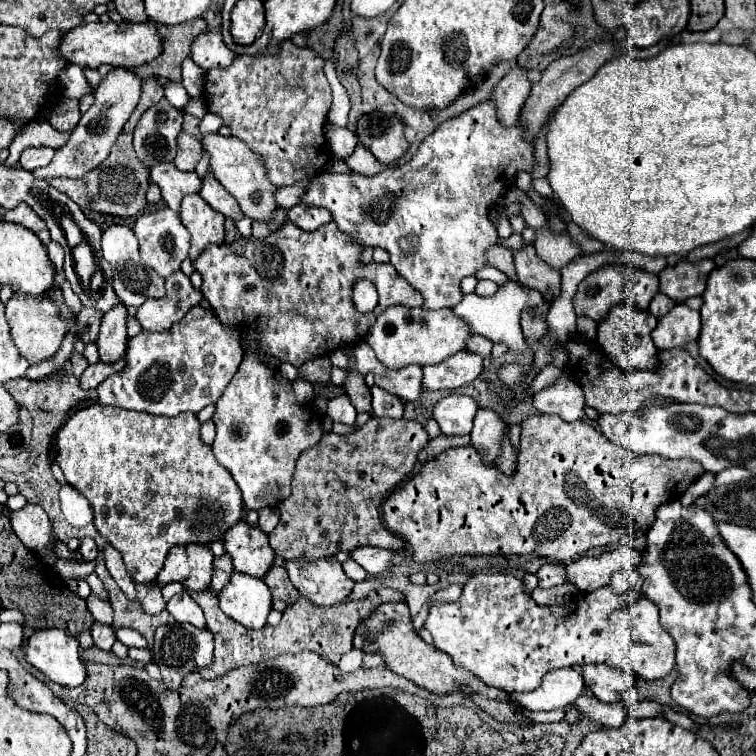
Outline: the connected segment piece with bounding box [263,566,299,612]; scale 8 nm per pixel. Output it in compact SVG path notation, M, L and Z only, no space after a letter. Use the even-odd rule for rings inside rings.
M281 566L271 568L271 570L265 574L263 582L269 586L269 590L271 590L271 594L273 594L273 608L275 608L275 610L281 610L281 612L283 612L285 608L289 608L289 606L293 606L293 604L297 602L299 592L297 592L295 586L291 584L285 568L281 568Z

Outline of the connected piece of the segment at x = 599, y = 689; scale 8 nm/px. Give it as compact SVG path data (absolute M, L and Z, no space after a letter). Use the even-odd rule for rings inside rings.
M587 664L581 668L583 680L587 676L587 688L605 704L615 704L621 694L635 684L635 674L619 670L607 664Z

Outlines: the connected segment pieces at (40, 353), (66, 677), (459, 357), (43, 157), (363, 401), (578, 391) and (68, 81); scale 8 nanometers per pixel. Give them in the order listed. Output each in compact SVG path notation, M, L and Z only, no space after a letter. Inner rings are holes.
M15 292L9 298L9 302L5 304L5 312L7 312L7 322L11 326L11 338L13 338L15 346L19 348L21 356L31 366L55 356L67 330L59 318L59 312L55 310L55 304L45 294L43 296L27 296L27 294Z
M59 628L35 630L25 646L25 660L51 682L75 688L85 680L85 664L79 658L79 642Z
M457 352L435 366L423 366L423 386L429 390L455 390L471 384L483 372L483 358L473 352Z
M25 148L25 150L21 152L19 164L21 164L25 170L33 172L33 170L37 170L37 168L47 166L47 164L51 162L53 154L55 154L53 148Z
M349 372L349 378L345 382L345 390L347 390L347 396L351 398L353 406L357 408L357 412L367 412L369 416L373 416L373 412L371 412L371 390L367 388L365 378L361 374Z
M563 372L551 386L535 392L533 404L543 414L557 414L565 422L585 420L585 396L581 384L569 374Z
M69 64L59 74L59 82L63 86L63 94L70 99L79 100L82 96L93 93L83 74L82 68L76 64Z

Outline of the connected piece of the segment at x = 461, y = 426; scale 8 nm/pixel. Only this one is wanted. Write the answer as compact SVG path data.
M451 394L435 404L433 418L437 420L443 434L465 436L473 428L473 418L477 410L479 404L473 398Z

